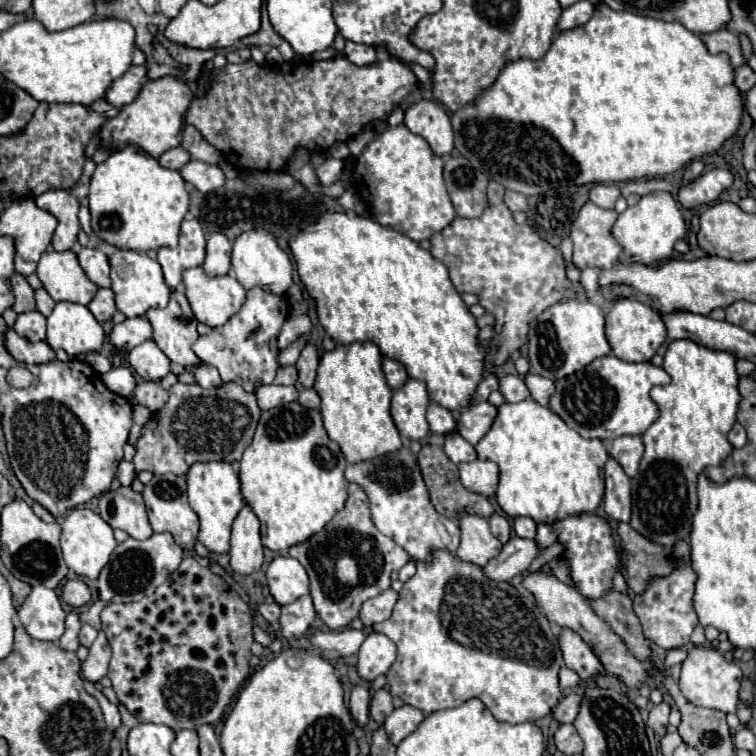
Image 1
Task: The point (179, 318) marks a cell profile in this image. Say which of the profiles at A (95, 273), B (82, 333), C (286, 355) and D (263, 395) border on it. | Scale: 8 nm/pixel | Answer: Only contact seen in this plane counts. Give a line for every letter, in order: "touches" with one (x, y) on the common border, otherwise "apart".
A: apart
B: apart
C: apart
D: apart

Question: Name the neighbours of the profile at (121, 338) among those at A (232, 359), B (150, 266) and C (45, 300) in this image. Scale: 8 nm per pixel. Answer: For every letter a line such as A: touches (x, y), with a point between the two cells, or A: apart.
A: apart
B: touches (134, 316)
C: apart

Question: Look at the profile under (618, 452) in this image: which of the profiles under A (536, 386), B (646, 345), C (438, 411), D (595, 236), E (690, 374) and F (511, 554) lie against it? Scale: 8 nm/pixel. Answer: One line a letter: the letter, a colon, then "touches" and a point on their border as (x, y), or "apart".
A: apart
B: apart
C: apart
D: apart
E: touches (640, 458)
F: apart

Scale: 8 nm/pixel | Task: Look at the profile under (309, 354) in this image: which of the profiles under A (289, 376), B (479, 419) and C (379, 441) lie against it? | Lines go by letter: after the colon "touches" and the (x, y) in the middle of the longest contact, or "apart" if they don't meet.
A: touches (297, 374)
B: apart
C: touches (316, 371)

